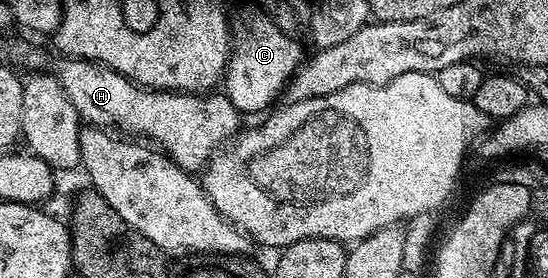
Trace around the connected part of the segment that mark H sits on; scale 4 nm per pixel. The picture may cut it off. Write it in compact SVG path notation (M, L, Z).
M62 57L56 78L68 101L72 101L87 124L103 129L118 126L119 132L155 139L150 141L169 155L177 167L191 173L201 172L219 148L229 144L243 126L243 116L224 93L185 94L175 90L147 89L93 59Z

